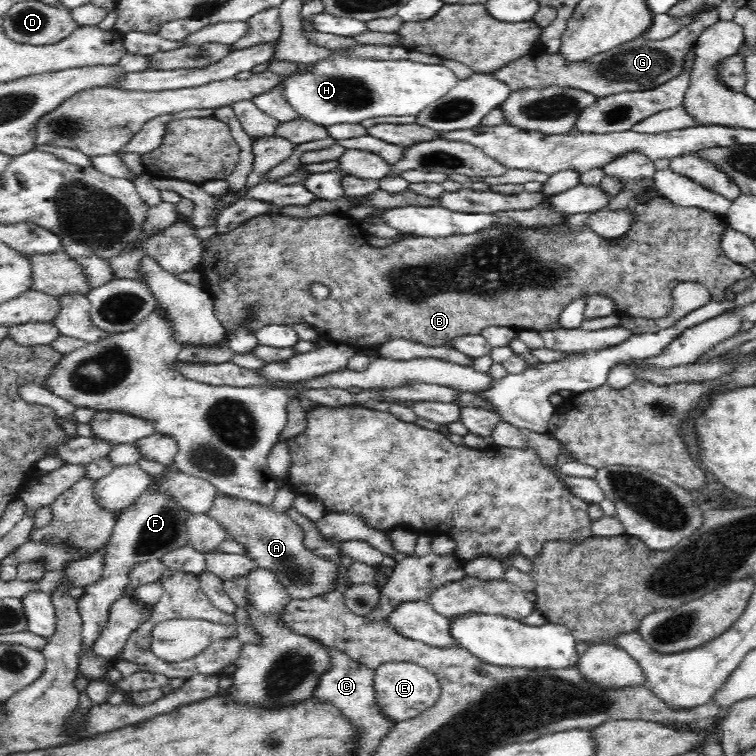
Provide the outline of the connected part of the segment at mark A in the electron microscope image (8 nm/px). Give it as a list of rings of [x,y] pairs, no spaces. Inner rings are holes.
[[[217,495],[206,512],[227,532],[230,539],[239,542],[255,564],[277,575],[277,580],[290,593],[291,600],[307,600],[337,590],[337,562],[320,557],[306,548],[304,533],[286,513],[250,500],[231,495]]]

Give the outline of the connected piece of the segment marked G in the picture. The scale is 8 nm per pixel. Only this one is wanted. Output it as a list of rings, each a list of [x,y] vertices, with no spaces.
[[[704,8],[688,26],[680,28],[670,38],[651,41],[640,37],[620,44],[616,48],[610,48],[606,52],[601,52],[584,62],[567,62],[559,52],[546,54],[543,46],[538,42],[524,56],[488,73],[494,75],[496,79],[504,81],[514,92],[530,87],[544,88],[552,85],[578,88],[578,90],[588,91],[590,94],[602,98],[619,92],[642,92],[676,78],[684,70],[684,60],[686,60],[692,44],[698,40],[705,28],[716,24],[719,20],[716,8]]]

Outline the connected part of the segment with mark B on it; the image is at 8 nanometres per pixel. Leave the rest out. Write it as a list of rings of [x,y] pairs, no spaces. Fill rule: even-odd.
[[[658,194],[649,203],[638,204],[634,210],[634,221],[627,233],[620,238],[606,239],[594,232],[590,227],[580,227],[569,233],[548,233],[533,229],[532,227],[520,226],[516,223],[506,223],[488,227],[476,232],[476,234],[454,234],[445,237],[430,237],[406,235],[401,237],[398,242],[387,248],[376,248],[368,244],[365,232],[360,228],[359,222],[342,214],[323,214],[312,218],[294,218],[282,214],[260,214],[246,221],[237,229],[231,230],[226,234],[216,234],[212,238],[205,240],[204,256],[198,271],[202,274],[203,284],[214,297],[213,309],[222,326],[227,332],[234,332],[245,322],[247,330],[252,334],[258,332],[260,328],[268,325],[290,325],[303,322],[314,327],[329,342],[344,343],[359,350],[362,347],[378,348],[379,344],[405,338],[425,345],[451,346],[451,342],[462,335],[480,334],[488,326],[509,326],[518,330],[532,329],[538,332],[545,330],[564,329],[559,326],[559,318],[562,311],[578,296],[610,296],[615,301],[615,312],[621,316],[631,316],[636,319],[656,320],[664,318],[670,314],[673,305],[673,290],[681,282],[699,282],[703,284],[712,295],[712,300],[722,302],[726,294],[726,288],[736,284],[738,280],[744,280],[752,276],[751,266],[738,264],[725,256],[721,248],[721,236],[724,234],[728,224],[722,216],[708,212],[698,207],[683,207],[674,204],[668,198]],[[314,282],[320,282],[330,288],[330,294],[324,300],[314,299],[314,294],[310,292],[310,286]]]

